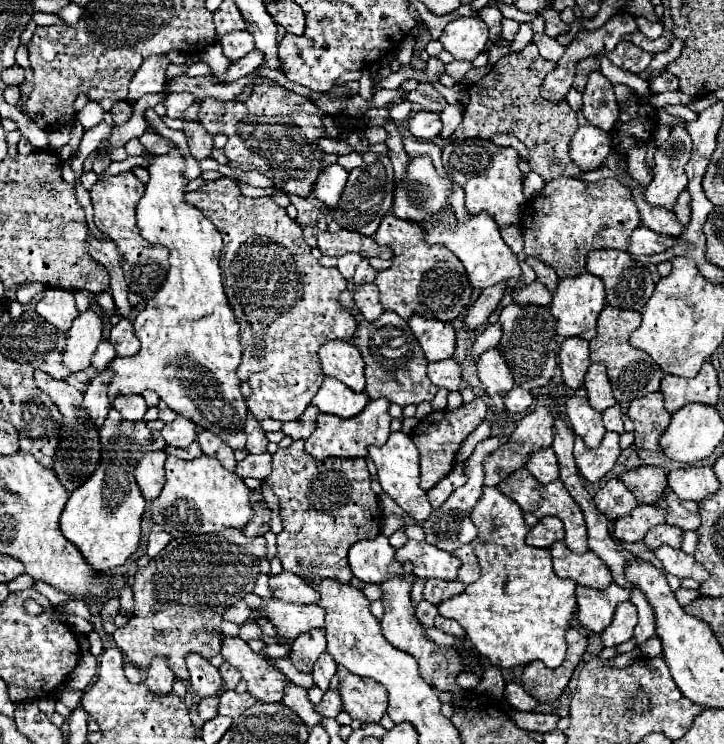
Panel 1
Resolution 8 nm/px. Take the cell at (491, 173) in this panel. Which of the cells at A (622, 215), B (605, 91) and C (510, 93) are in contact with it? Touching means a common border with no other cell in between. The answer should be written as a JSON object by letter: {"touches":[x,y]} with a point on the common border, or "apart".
{"A":{"touches":[524,213]},"B":"apart","C":{"touches":[471,138]}}

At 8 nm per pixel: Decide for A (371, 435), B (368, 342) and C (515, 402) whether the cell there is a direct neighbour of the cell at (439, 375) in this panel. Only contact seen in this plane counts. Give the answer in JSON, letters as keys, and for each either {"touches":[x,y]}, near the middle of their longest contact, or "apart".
{"A":"apart","B":{"touches":[429,378]},"C":"apart"}

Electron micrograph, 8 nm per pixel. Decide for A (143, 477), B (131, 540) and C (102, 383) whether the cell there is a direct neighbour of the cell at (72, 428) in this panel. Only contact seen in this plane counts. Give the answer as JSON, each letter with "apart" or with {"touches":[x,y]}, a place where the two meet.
{"A":"apart","B":{"touches":[96,467]},"C":{"touches":[87,412]}}

